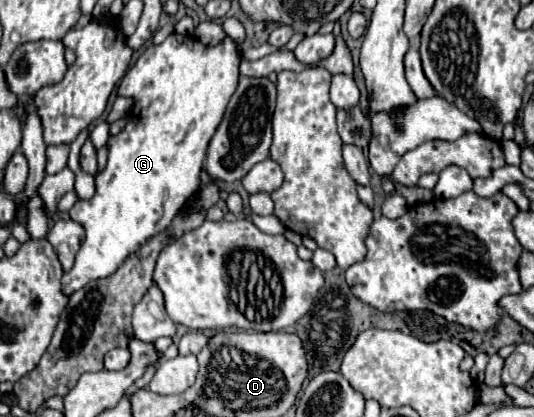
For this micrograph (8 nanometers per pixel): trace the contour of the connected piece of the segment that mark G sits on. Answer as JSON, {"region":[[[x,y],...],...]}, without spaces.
{"region":[[[172,33],[160,45],[150,45],[138,57],[134,67],[124,75],[118,95],[134,99],[134,119],[114,137],[108,139],[108,163],[96,173],[96,191],[90,199],[78,199],[70,209],[70,219],[80,223],[86,231],[84,243],[76,255],[76,263],[62,275],[62,293],[72,295],[88,281],[110,277],[122,261],[136,253],[148,239],[162,233],[182,209],[184,201],[198,191],[200,171],[206,157],[208,141],[218,129],[224,109],[236,91],[238,81],[238,45],[228,39],[224,45],[206,47],[196,37]]]}

